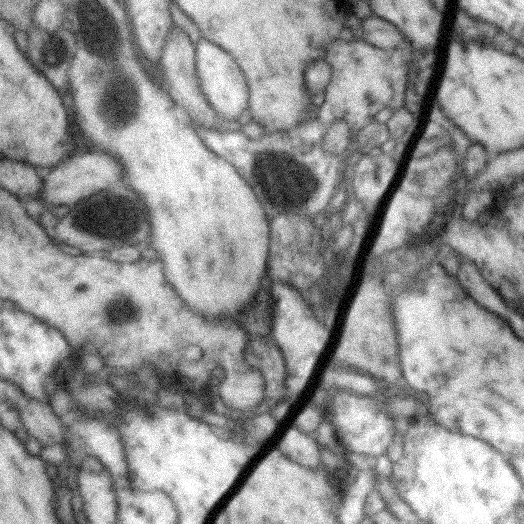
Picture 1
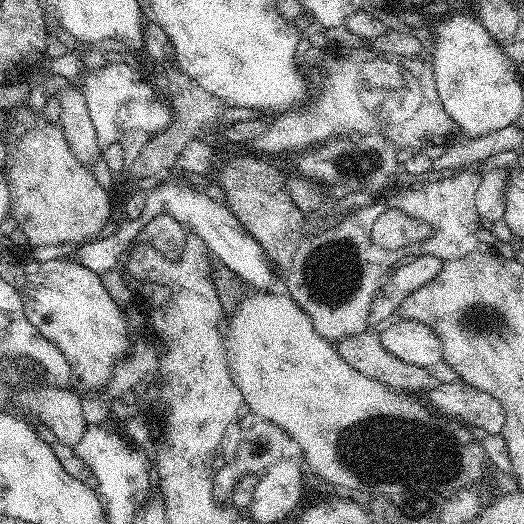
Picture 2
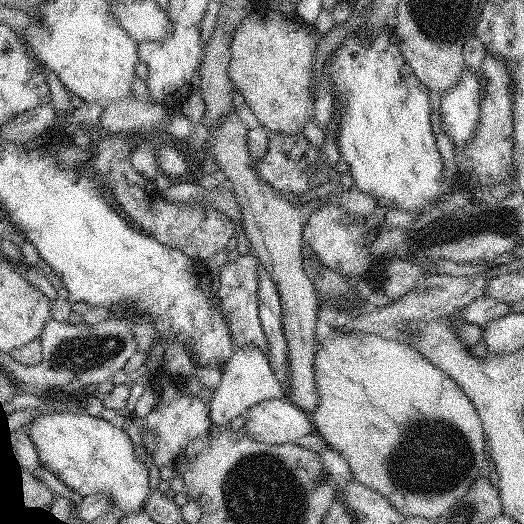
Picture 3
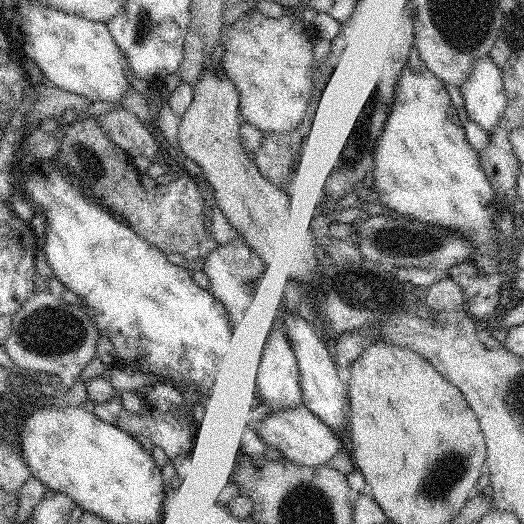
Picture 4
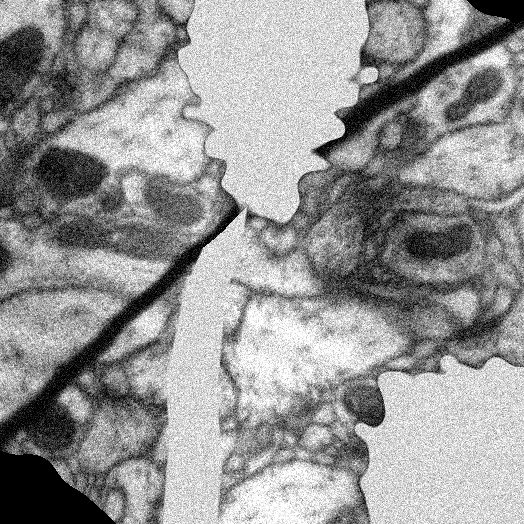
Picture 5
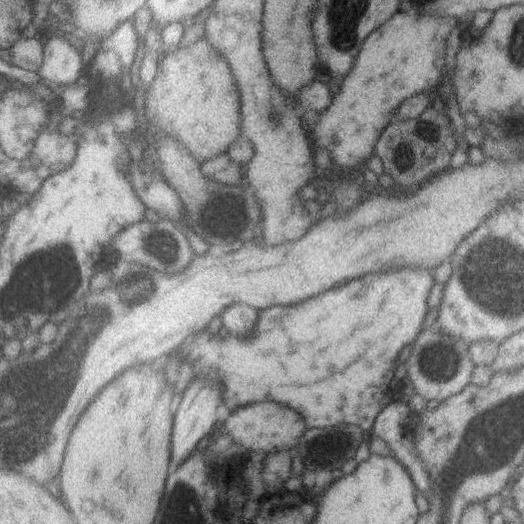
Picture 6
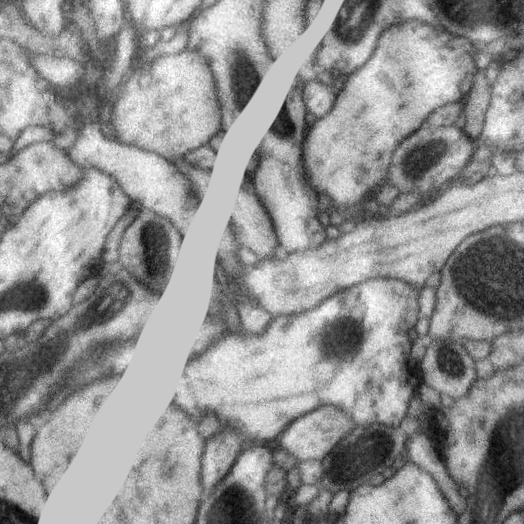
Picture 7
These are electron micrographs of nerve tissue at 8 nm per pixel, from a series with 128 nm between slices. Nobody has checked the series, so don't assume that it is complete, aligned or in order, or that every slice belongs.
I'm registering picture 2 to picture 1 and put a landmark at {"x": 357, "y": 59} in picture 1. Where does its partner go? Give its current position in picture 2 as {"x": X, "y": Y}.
{"x": 460, "y": 229}

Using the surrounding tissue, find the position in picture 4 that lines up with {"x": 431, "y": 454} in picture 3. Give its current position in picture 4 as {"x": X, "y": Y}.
{"x": 438, "y": 462}

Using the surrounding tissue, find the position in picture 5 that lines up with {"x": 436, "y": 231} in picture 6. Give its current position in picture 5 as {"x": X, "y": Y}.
{"x": 412, "y": 319}

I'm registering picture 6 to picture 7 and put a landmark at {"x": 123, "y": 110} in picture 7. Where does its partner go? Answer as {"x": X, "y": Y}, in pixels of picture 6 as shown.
{"x": 132, "y": 120}

